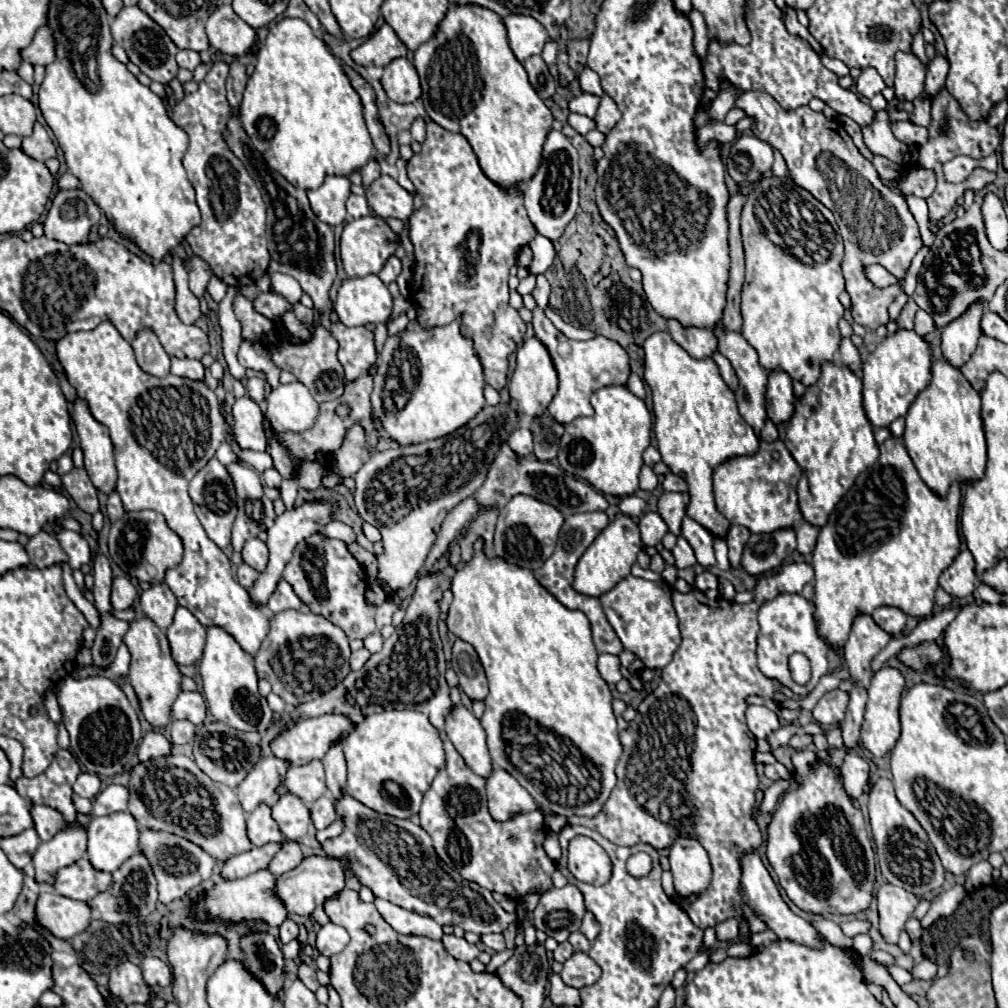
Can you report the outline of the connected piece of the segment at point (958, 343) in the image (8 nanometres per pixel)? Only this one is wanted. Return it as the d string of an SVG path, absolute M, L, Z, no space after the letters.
M976 303L976 307L970 307L960 319L942 329L942 355L956 369L960 369L976 349L976 341L980 337L982 309L984 303Z

